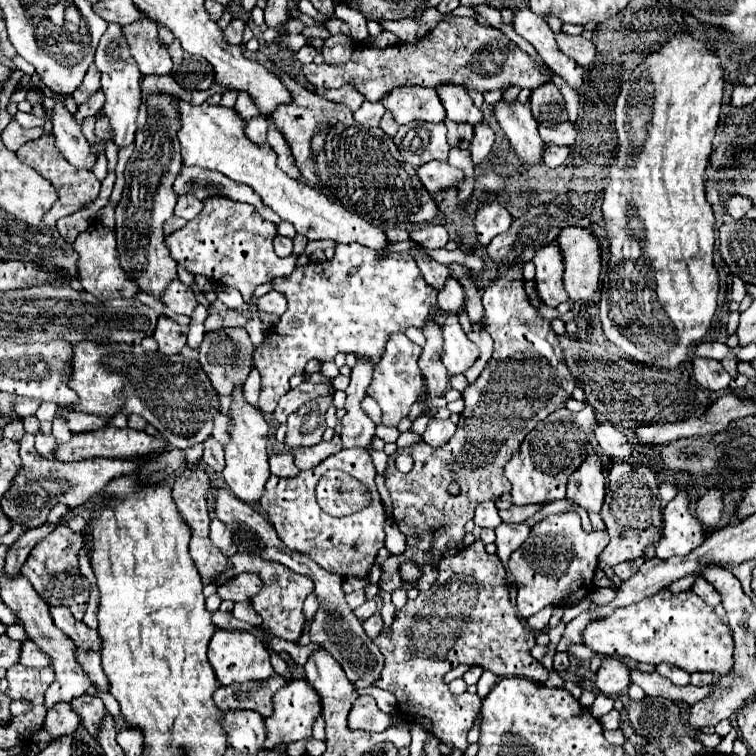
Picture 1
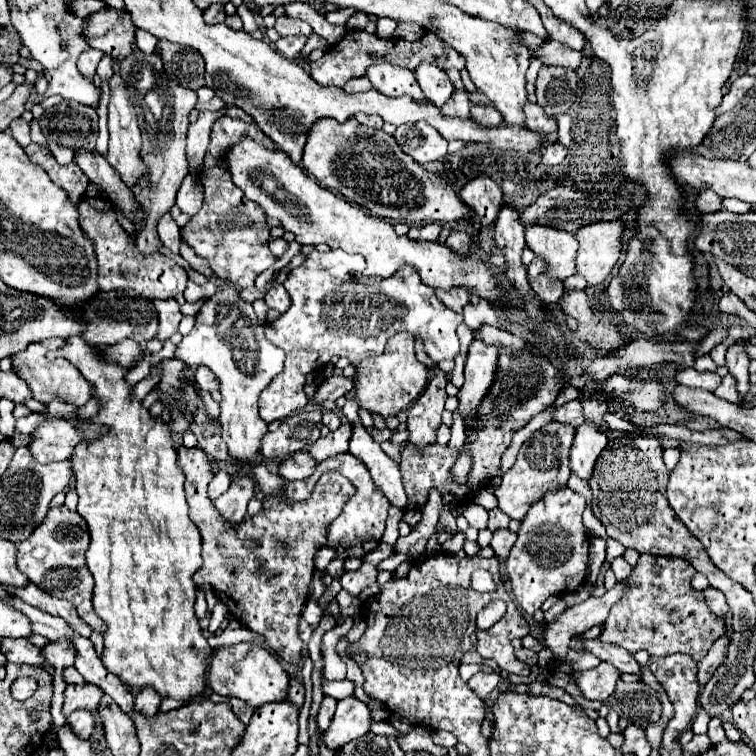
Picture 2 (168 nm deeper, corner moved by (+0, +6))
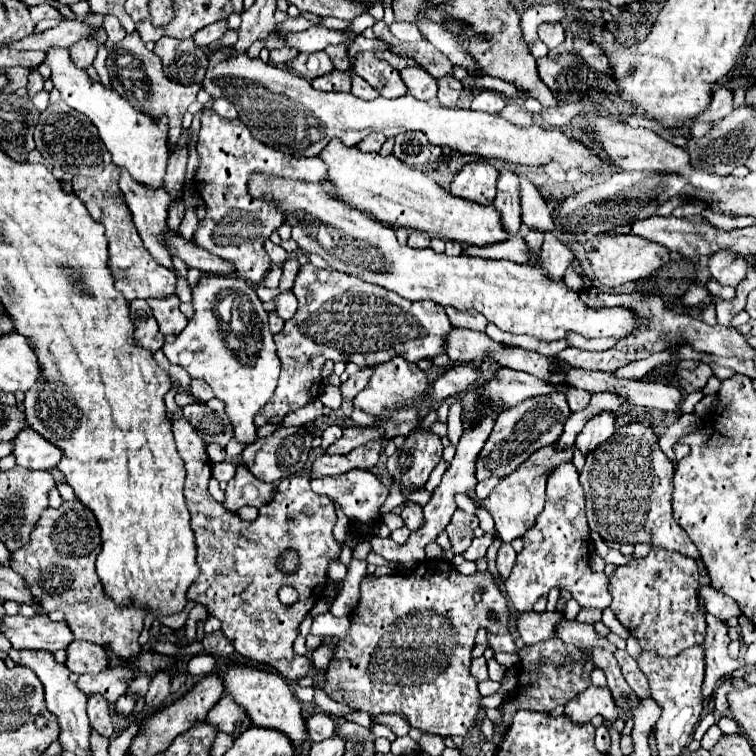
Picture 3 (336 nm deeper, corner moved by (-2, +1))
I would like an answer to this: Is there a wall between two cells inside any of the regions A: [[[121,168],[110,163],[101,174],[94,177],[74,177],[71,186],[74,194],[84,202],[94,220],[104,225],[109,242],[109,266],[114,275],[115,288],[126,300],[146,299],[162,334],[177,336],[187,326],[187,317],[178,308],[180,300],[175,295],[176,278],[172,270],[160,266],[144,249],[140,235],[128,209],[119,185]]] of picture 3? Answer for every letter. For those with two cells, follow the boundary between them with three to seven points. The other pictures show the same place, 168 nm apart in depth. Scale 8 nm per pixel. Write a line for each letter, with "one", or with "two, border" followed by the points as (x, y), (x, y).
A: two, border (174, 295), (170, 294), (158, 298), (148, 297), (146, 299)

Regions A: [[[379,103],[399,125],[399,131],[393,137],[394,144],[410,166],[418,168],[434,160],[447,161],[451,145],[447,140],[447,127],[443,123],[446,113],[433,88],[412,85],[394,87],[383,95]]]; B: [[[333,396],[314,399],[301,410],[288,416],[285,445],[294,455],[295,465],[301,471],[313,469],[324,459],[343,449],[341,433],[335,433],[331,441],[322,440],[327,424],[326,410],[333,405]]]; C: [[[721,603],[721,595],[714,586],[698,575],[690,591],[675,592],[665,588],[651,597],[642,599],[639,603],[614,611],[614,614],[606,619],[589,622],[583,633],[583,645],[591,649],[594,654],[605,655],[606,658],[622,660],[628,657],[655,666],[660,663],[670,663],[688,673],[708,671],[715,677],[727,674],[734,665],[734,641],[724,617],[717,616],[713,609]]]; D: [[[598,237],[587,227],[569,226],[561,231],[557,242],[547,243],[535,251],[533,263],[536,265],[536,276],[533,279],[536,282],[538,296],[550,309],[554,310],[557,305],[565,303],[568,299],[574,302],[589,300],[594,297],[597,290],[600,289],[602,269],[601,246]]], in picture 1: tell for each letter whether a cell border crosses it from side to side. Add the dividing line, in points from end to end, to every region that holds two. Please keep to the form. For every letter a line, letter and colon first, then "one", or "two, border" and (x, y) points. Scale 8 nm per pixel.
A: two, border (442, 123), (411, 121), (399, 126)
B: two, border (323, 440), (311, 446), (298, 446), (291, 450)
C: two, border (690, 590), (702, 599), (713, 607)
D: two, border (557, 241), (564, 258), (562, 286), (569, 297)

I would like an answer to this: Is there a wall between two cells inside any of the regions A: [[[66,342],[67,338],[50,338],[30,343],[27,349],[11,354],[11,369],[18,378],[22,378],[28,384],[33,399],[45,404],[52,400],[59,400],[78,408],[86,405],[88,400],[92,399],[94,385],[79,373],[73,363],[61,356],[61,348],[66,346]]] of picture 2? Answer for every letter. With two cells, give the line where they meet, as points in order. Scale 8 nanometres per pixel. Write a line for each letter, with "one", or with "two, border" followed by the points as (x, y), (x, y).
A: one

